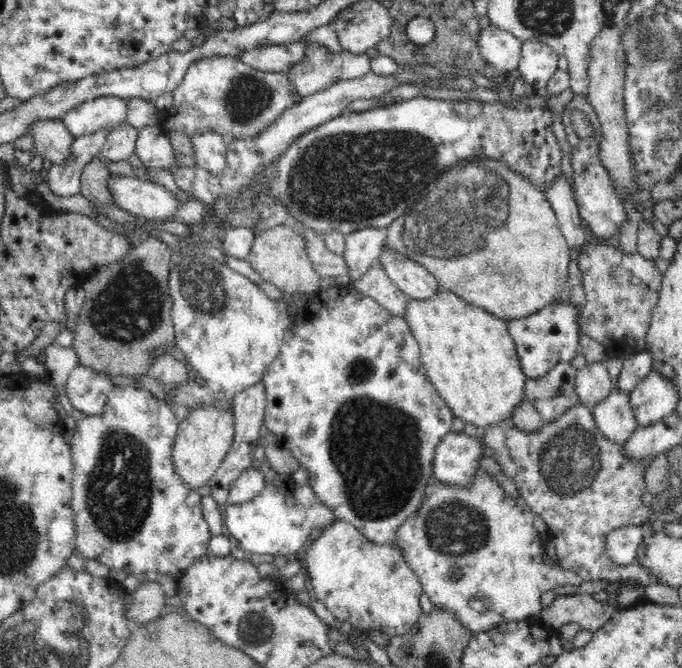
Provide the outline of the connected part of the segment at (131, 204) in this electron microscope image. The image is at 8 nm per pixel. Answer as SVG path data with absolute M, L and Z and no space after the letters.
M113 175L108 187L117 206L147 220L168 221L181 206L176 195L154 181Z

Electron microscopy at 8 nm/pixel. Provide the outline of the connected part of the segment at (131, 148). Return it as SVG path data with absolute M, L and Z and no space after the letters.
M126 121L116 125L107 136L100 152L108 161L126 161L135 153L136 141L140 130L127 124Z

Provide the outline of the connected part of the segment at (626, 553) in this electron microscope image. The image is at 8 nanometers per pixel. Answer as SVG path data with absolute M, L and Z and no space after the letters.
M641 525L618 527L607 536L607 553L617 565L632 566L636 563L636 556L644 538Z

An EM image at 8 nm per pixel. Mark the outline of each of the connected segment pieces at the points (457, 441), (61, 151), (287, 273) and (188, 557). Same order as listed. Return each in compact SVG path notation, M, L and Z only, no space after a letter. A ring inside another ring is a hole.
M450 431L436 445L434 451L434 475L436 479L451 485L464 486L474 480L483 457L478 436L470 437L463 431Z
M62 119L36 120L29 135L35 142L35 153L50 160L52 164L66 164L72 158L74 137L63 124Z
M285 223L259 234L246 260L262 280L274 284L282 293L295 292L311 295L320 291L321 276L314 270L307 252L306 239L294 229L294 226Z
M130 384L127 388L119 388L115 385L115 390L110 392L106 407L102 414L98 416L86 415L76 421L75 432L71 439L71 455L73 459L73 480L72 480L72 510L74 511L74 524L76 531L76 546L80 551L79 556L85 560L98 560L108 566L112 572L125 571L128 575L132 574L141 579L142 574L148 574L150 571L170 574L173 578L179 578L197 558L210 554L208 543L212 535L208 523L202 515L200 504L201 496L196 488L190 488L181 476L176 475L176 469L172 465L172 449L179 429L178 419L173 416L168 403L154 398L146 389L133 388Z

